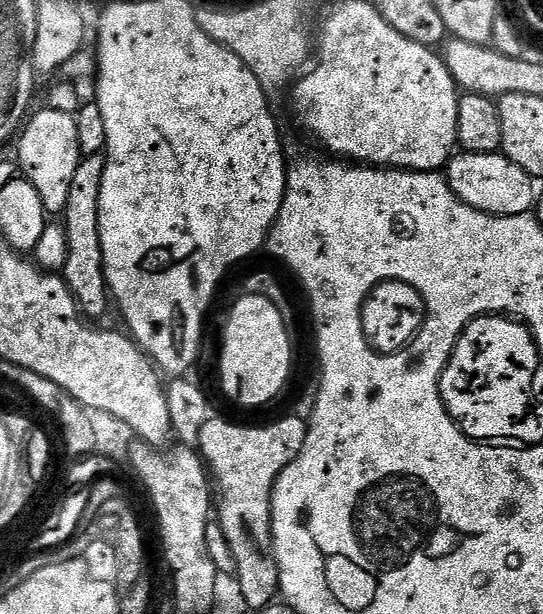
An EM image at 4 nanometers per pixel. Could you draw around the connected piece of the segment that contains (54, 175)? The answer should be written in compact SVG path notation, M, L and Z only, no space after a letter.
M44 106L44 109L36 117L34 116L27 121L18 138L19 171L23 179L30 181L34 190L38 190L44 203L45 213L60 214L63 213L70 198L70 184L74 182L74 174L77 173L82 159L76 117L70 113L54 110L51 106Z

